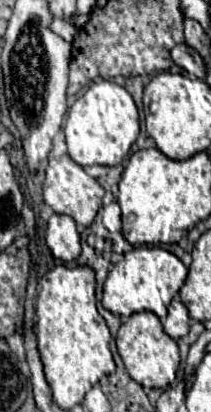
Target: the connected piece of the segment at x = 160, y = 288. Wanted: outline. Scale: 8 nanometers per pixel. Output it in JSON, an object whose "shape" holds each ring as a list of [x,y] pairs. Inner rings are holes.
{"shape":[[[156,246],[134,248],[126,252],[122,260],[110,268],[108,278],[104,282],[102,306],[120,318],[128,318],[134,312],[148,310],[148,312],[154,312],[162,320],[166,316],[168,304],[182,288],[186,276],[188,276],[186,266],[172,252],[164,248],[156,248]]]}

